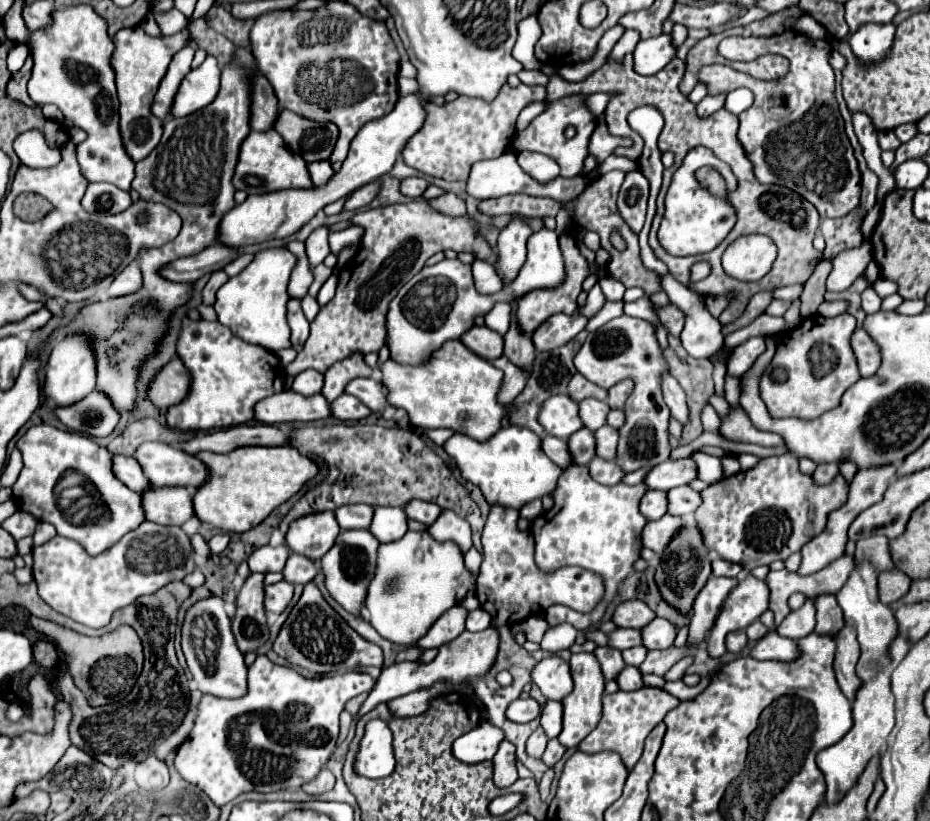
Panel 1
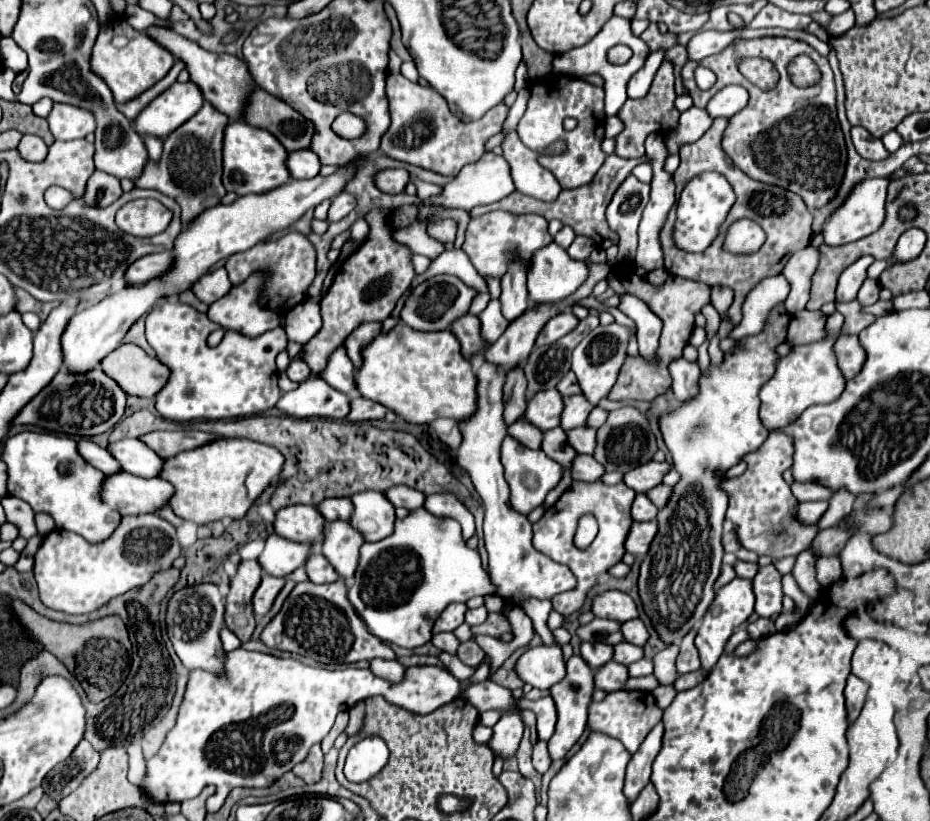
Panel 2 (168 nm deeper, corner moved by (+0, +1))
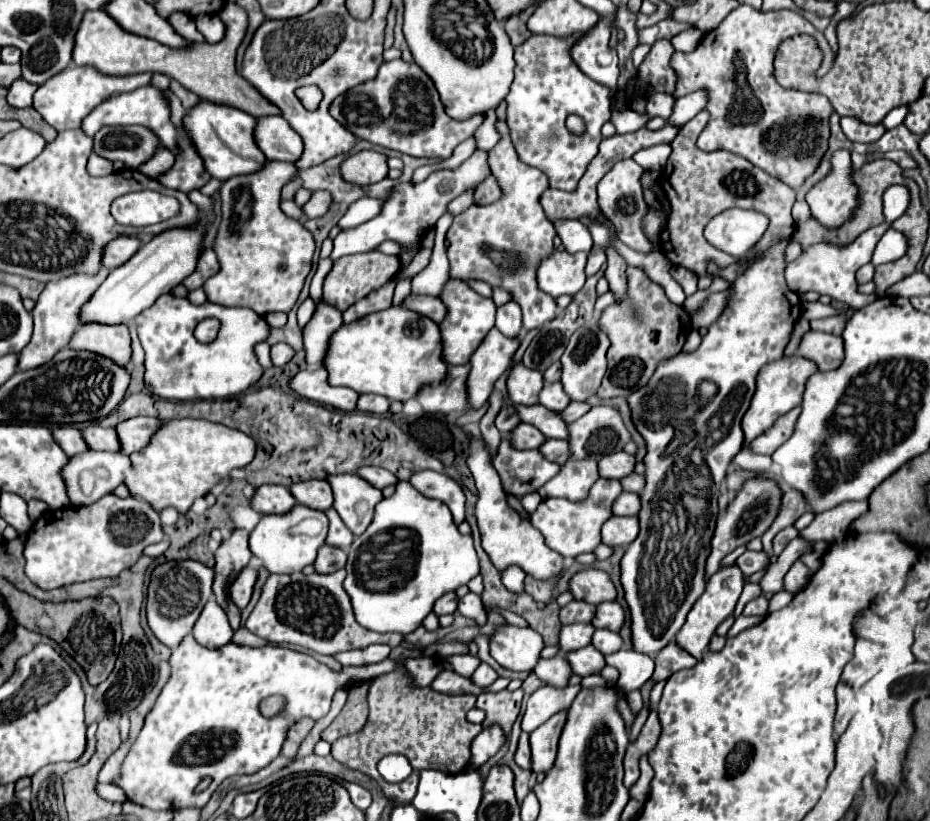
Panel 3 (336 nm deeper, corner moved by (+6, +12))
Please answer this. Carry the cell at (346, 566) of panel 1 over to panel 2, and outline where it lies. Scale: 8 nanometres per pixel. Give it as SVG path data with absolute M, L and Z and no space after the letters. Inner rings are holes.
M347 521L325 523L325 557L335 567L335 571L347 579L353 577L359 563L359 549L365 543L361 533L357 533Z

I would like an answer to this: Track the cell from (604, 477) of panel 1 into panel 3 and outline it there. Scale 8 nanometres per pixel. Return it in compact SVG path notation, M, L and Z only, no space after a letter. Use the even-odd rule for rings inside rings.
M549 440L547 444L543 444L539 448L551 462L563 466L569 458L571 458L571 452L569 452L569 442L567 440Z

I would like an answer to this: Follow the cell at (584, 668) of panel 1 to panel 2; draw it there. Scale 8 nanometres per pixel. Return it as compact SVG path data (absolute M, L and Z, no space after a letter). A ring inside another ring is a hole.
M573 655L567 661L567 675L557 685L553 685L553 689L549 689L549 693L551 693L551 697L553 697L555 705L557 705L557 717L559 717L553 737L547 741L551 761L565 759L569 755L569 751L583 737L585 727L587 727L587 709L589 709L589 703L591 703L593 689L595 689L593 687L593 671L589 669L589 665L579 655Z

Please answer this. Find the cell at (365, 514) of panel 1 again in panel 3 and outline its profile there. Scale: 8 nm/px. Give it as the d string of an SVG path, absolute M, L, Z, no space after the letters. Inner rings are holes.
M311 480L299 482L291 486L291 494L299 504L305 504L313 510L327 510L333 506L333 490L327 480Z

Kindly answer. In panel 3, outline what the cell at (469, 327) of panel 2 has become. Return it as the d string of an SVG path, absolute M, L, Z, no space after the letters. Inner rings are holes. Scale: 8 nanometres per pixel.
M407 296L403 306L411 308L419 314L425 314L427 318L431 318L437 324L443 322L447 316L447 306L439 298L411 298L411 296Z

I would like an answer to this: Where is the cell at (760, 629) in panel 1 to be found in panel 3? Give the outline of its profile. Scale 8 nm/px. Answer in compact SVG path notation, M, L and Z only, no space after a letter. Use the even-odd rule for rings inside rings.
M759 596L755 602L749 602L743 610L745 616L767 616L769 612L769 602L765 596Z

